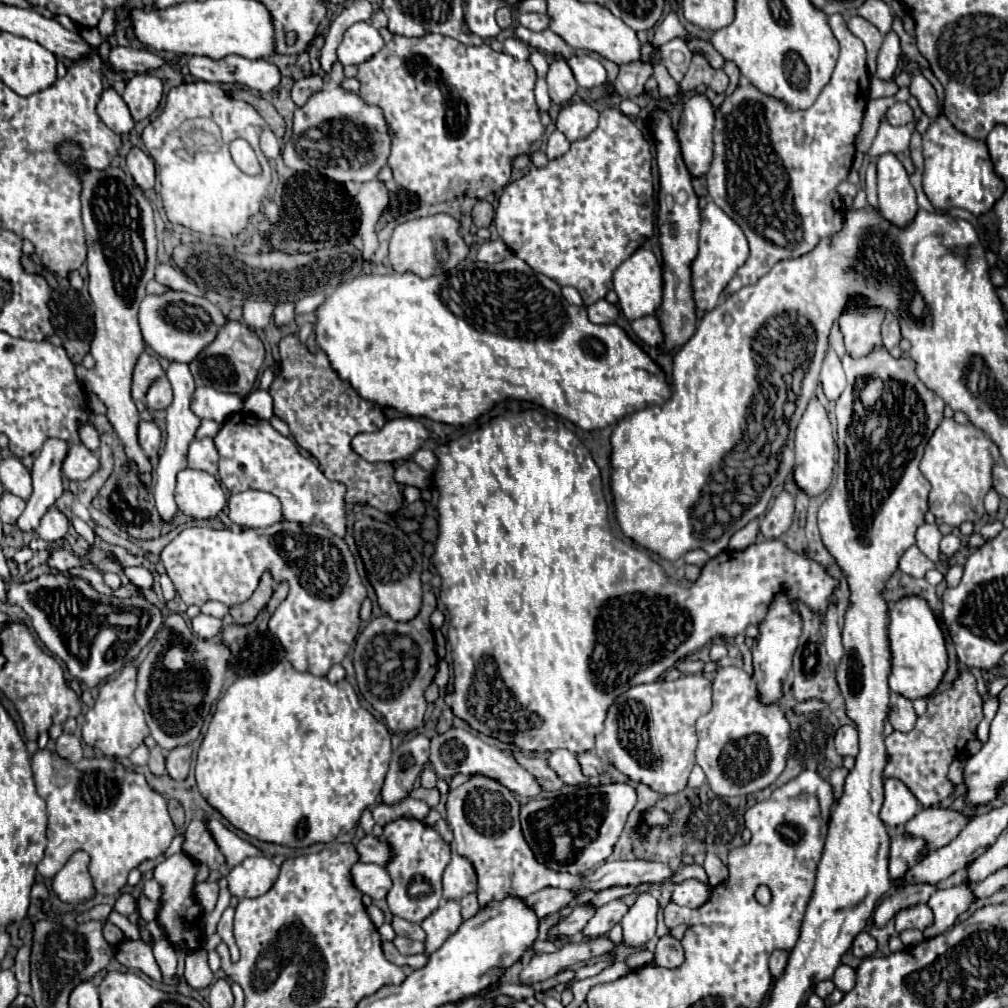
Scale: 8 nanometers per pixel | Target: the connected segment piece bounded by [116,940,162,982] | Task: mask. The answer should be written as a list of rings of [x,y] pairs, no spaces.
[[[124,940],[122,944],[118,944],[116,960],[120,964],[124,964],[126,968],[142,970],[152,980],[158,980],[158,982],[162,980],[162,972],[152,956],[152,948],[150,948],[150,944],[142,942],[142,940]]]

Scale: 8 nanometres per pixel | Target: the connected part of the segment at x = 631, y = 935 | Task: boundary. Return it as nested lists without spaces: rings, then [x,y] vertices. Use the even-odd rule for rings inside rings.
[[[640,892],[620,924],[624,928],[624,946],[642,948],[656,934],[658,900],[650,892]]]

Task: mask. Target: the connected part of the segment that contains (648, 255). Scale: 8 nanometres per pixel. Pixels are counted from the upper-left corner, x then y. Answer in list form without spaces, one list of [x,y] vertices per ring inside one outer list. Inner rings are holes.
[[[640,246],[628,260],[624,260],[614,272],[614,292],[618,294],[620,308],[628,320],[654,314],[662,302],[662,270],[660,270],[656,254]]]

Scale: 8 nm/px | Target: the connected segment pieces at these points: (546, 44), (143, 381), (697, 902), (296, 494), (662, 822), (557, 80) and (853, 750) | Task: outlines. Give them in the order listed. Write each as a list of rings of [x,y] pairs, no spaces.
[[[518,26],[516,36],[522,38],[522,40],[526,40],[526,44],[530,44],[530,46],[534,46],[534,48],[546,52],[546,54],[566,56],[566,50],[568,50],[568,52],[572,50],[568,44],[564,44],[564,40],[562,40],[558,34],[554,34],[550,28],[548,28],[548,30],[542,30],[542,32],[532,32],[532,30],[528,30],[528,28],[524,30],[522,26]]]
[[[142,352],[138,358],[138,364],[134,368],[134,382],[132,382],[132,398],[134,400],[142,400],[150,388],[150,384],[164,376],[164,370],[158,362],[158,356]]]
[[[684,880],[674,884],[672,900],[678,906],[688,906],[688,908],[698,908],[708,900],[708,886],[698,882],[698,880]]]
[[[236,412],[214,436],[216,450],[220,454],[218,474],[222,484],[232,492],[262,490],[280,498],[284,520],[298,524],[318,524],[336,536],[344,536],[348,530],[346,518],[346,486],[342,482],[328,480],[320,468],[300,452],[296,442],[276,432],[270,422],[258,420],[250,414]]]
[[[656,806],[648,808],[648,812],[646,812],[646,824],[650,824],[650,828],[664,828],[668,822],[670,822],[670,814],[666,810],[656,808]]]
[[[558,58],[556,62],[550,64],[550,70],[548,70],[548,90],[550,90],[550,98],[554,104],[558,106],[566,106],[570,102],[570,98],[576,94],[578,90],[578,84],[576,84],[576,78],[570,70],[570,66],[566,64],[564,58]]]
[[[846,724],[836,732],[836,752],[840,756],[858,756],[858,732],[854,726]]]

